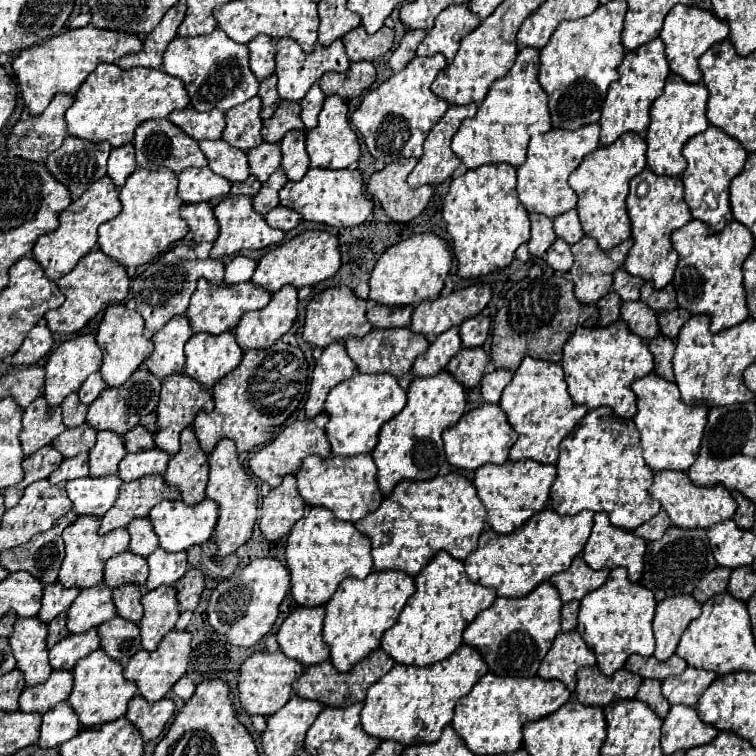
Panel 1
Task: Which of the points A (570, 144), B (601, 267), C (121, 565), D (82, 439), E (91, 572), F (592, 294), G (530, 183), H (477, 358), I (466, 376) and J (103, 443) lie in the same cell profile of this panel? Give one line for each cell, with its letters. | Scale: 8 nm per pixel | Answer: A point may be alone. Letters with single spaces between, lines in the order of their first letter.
A G
B F
C
D
E
H I
J

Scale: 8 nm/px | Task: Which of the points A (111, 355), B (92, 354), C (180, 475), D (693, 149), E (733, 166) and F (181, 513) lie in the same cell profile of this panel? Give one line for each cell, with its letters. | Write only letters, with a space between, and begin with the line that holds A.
A
B
C
D E
F

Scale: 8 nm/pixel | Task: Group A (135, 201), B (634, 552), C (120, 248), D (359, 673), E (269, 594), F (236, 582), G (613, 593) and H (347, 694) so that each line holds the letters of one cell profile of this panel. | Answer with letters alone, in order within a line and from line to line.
A C
B
D H
E F
G

